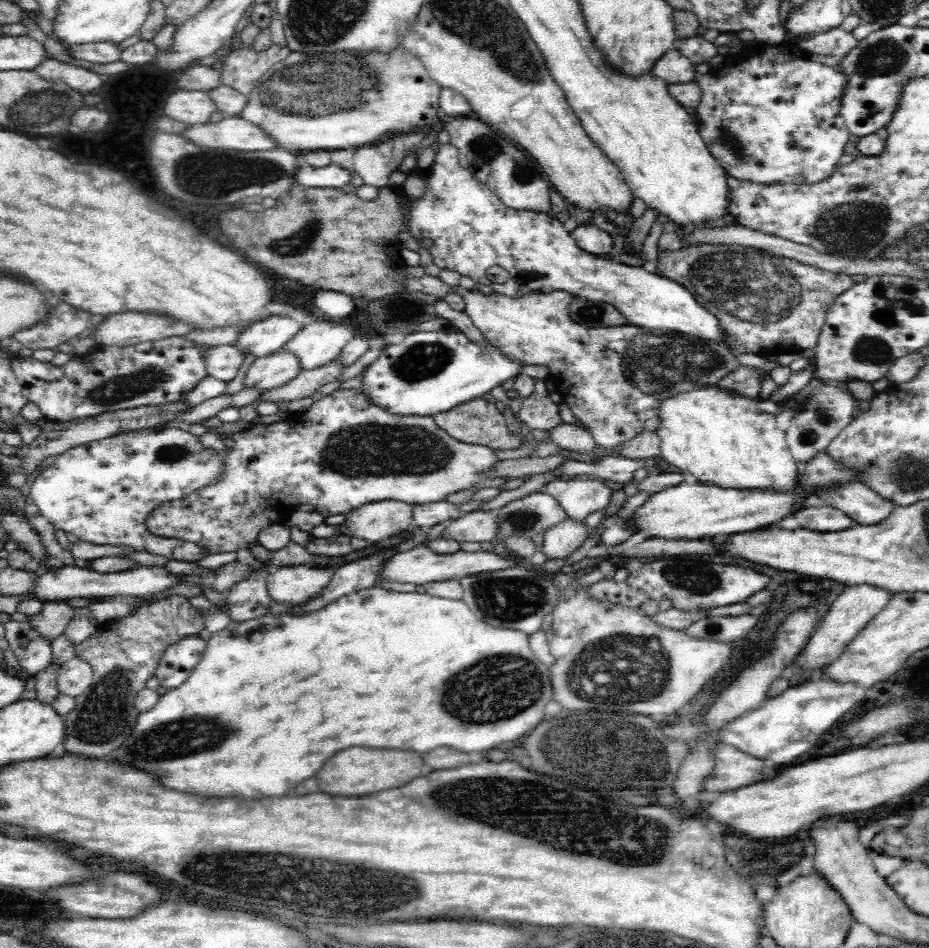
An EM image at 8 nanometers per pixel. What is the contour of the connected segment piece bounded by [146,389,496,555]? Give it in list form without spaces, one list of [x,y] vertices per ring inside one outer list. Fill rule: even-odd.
[[[336,390],[333,393],[325,396],[321,400],[313,402],[312,406],[303,413],[289,413],[284,420],[276,423],[260,423],[254,425],[247,431],[234,432],[234,434],[218,434],[218,437],[226,446],[223,452],[224,468],[223,474],[219,476],[218,482],[212,482],[210,486],[200,488],[194,491],[181,501],[174,501],[163,504],[146,519],[148,530],[157,536],[163,537],[164,540],[179,539],[182,542],[196,543],[207,549],[207,554],[222,554],[229,552],[237,552],[238,550],[251,548],[258,544],[257,538],[262,529],[267,529],[269,526],[278,524],[278,514],[285,510],[295,510],[296,508],[310,508],[318,511],[318,514],[333,515],[343,514],[347,515],[350,511],[360,508],[366,503],[375,503],[376,501],[395,500],[407,502],[411,505],[432,503],[444,500],[448,494],[466,490],[480,480],[480,474],[486,474],[492,466],[494,466],[494,452],[484,445],[465,444],[463,441],[452,439],[443,429],[436,426],[435,420],[431,416],[398,416],[389,413],[387,409],[380,408],[376,405],[370,397],[363,392],[363,390]]]

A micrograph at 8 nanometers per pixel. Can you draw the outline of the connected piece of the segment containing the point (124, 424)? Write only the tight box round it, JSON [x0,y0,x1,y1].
[22,402,189,473]

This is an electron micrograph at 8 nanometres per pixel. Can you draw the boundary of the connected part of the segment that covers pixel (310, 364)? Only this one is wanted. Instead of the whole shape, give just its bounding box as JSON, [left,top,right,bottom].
[282,320,354,371]

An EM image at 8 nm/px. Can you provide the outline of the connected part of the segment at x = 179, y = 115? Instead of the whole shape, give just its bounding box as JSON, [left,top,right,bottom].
[164,89,216,124]

